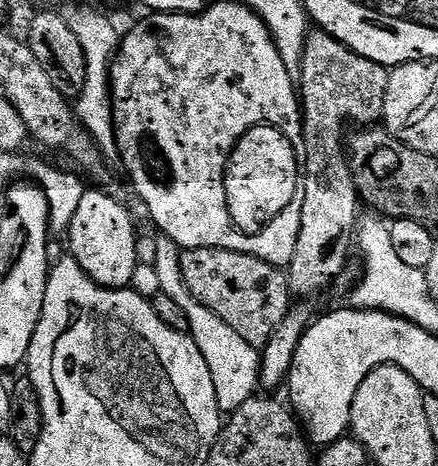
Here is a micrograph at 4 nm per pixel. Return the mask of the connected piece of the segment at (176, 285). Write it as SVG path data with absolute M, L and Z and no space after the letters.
M157 235L156 240L156 280L160 283L159 291L163 295L174 298L182 310L186 310L188 319L188 332L192 340L202 350L202 358L206 358L206 366L210 366L210 378L214 378L214 394L218 398L218 406L221 413L231 414L248 400L257 395L260 383L260 357L261 353L242 338L242 334L235 332L218 314L206 310L190 294L190 290L184 281L184 271L180 265L182 249L168 236Z

